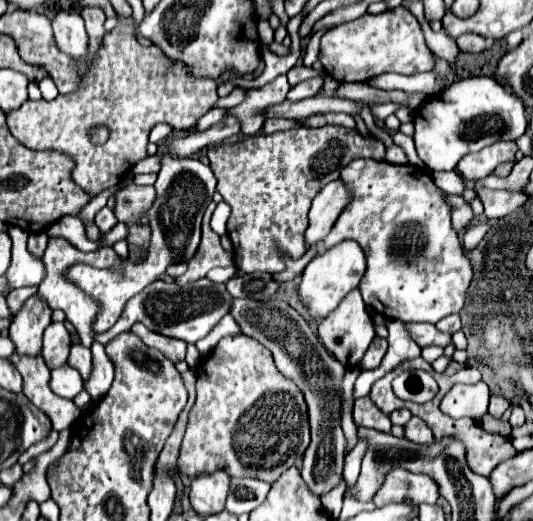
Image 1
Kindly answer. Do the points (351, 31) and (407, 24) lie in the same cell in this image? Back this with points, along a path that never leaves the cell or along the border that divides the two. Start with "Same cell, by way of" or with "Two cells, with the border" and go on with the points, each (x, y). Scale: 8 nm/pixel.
Same cell, by way of (376, 58)

